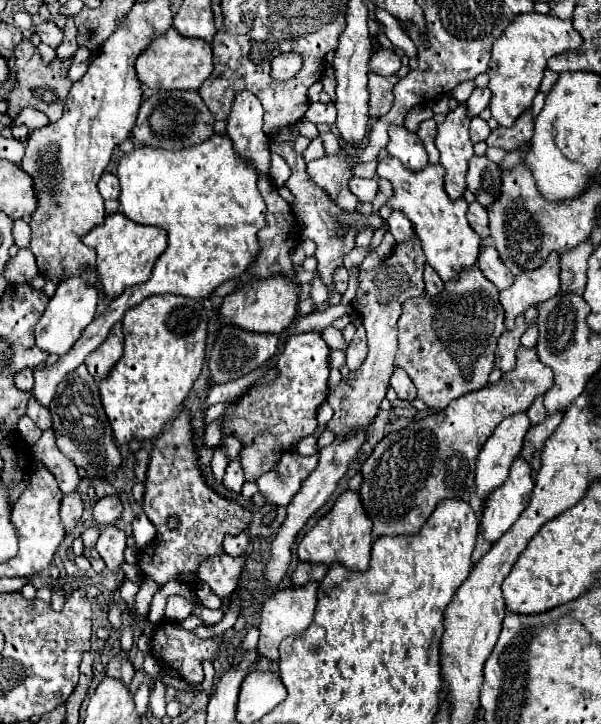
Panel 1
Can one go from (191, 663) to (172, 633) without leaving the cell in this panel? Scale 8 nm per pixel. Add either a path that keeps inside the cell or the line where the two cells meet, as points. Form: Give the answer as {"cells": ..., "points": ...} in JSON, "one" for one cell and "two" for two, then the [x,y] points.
{"cells":"one","points":[[189,654],[183,637]]}

